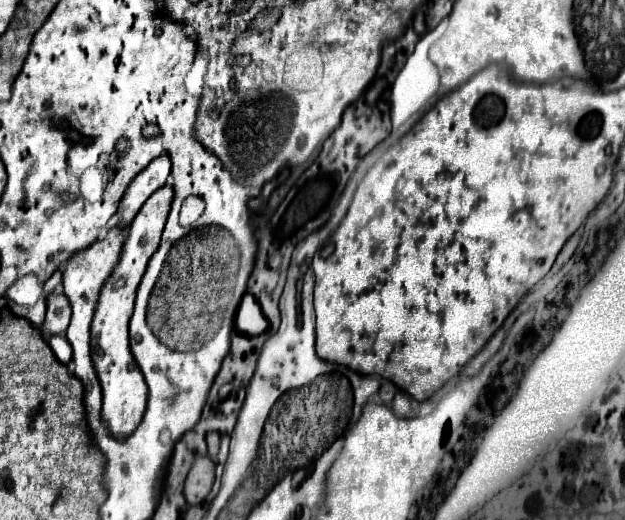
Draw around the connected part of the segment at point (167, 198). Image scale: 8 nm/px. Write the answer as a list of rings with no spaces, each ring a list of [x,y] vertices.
[[[162,185],[138,211],[138,219],[130,225],[124,251],[120,263],[112,271],[110,279],[104,283],[98,299],[98,307],[92,321],[92,361],[102,385],[102,419],[110,427],[114,437],[130,435],[142,421],[148,401],[148,387],[144,383],[144,375],[130,353],[128,343],[128,321],[134,311],[134,299],[138,283],[146,271],[146,265],[154,251],[158,249],[162,229],[166,225],[166,217],[170,213],[170,203],[174,197],[174,189],[170,185]]]

